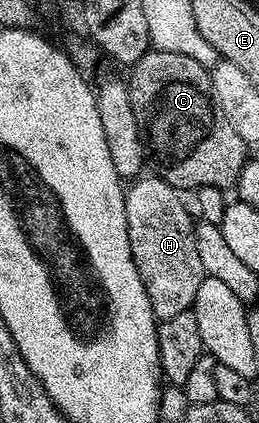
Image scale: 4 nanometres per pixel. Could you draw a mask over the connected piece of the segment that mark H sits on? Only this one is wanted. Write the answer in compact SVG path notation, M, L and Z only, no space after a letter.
M145 175L134 180L128 186L125 195L124 211L127 213L128 241L131 243L132 259L135 261L144 288L147 289L153 315L159 321L190 310L197 297L199 286L206 277L203 261L200 260L194 241L195 221L192 212L189 213L181 198L183 197L180 190L158 175L151 177Z

